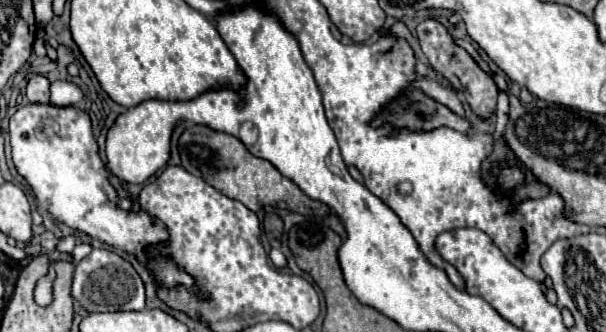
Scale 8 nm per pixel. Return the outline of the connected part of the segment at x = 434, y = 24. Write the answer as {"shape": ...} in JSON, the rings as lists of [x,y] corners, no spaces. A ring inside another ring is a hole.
{"shape":[[[434,19],[422,21],[422,23],[416,27],[416,33],[418,33],[418,39],[420,39],[420,47],[422,47],[424,55],[428,57],[430,65],[434,67],[434,71],[438,71],[440,75],[444,75],[444,77],[452,83],[452,87],[466,97],[470,109],[472,109],[480,119],[488,119],[488,117],[494,113],[494,109],[496,109],[496,97],[498,97],[498,87],[496,87],[496,83],[492,81],[492,77],[490,77],[488,73],[484,73],[484,71],[478,67],[478,63],[476,63],[462,47],[454,45],[452,35],[450,35],[450,33],[446,31],[446,27],[440,25],[438,21],[434,21]]]}

